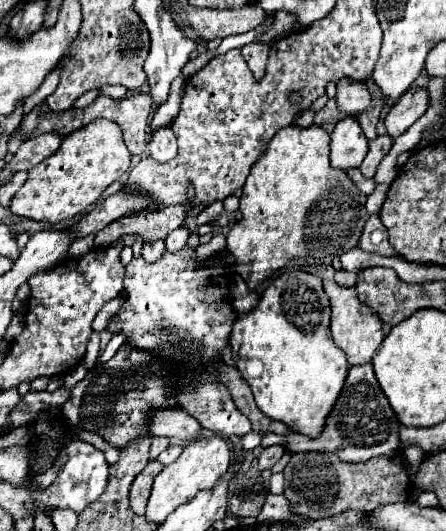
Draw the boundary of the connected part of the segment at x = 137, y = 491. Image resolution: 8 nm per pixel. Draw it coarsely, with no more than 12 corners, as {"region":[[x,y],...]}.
{"region":[[150,461],[134,479],[130,507],[146,513],[152,481],[164,465]]}

